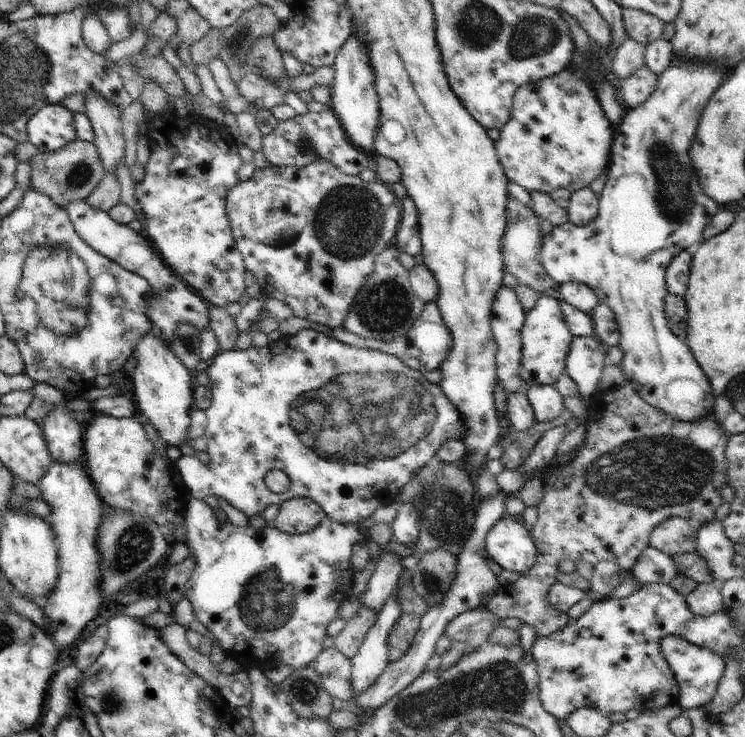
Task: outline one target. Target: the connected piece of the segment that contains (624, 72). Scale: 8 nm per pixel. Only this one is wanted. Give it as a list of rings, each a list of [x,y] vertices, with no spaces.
[[[629,38],[616,50],[616,55],[612,58],[612,72],[616,74],[618,85],[645,66],[646,48],[647,46]]]

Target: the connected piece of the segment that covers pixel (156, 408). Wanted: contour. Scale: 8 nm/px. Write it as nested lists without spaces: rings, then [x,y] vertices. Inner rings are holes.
[[[152,326],[152,330],[134,346],[132,358],[136,358],[136,370],[131,379],[132,390],[136,394],[142,418],[156,428],[168,451],[177,457],[180,446],[184,446],[188,440],[188,430],[190,430],[193,398],[190,370],[176,358],[170,346],[162,344],[160,331],[156,326]]]

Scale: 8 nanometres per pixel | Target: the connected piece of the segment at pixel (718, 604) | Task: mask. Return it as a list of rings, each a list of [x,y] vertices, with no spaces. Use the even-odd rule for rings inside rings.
[[[715,582],[699,583],[696,590],[686,596],[686,604],[694,616],[708,617],[718,612],[725,611],[720,585]]]

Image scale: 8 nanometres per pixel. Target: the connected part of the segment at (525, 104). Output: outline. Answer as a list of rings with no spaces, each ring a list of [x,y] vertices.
[[[565,69],[560,74],[530,82],[516,90],[512,98],[510,120],[498,130],[500,138],[494,142],[494,148],[507,180],[530,194],[542,192],[550,195],[558,188],[566,188],[572,194],[590,187],[596,178],[607,173],[614,130],[590,82],[586,82],[582,74]]]

